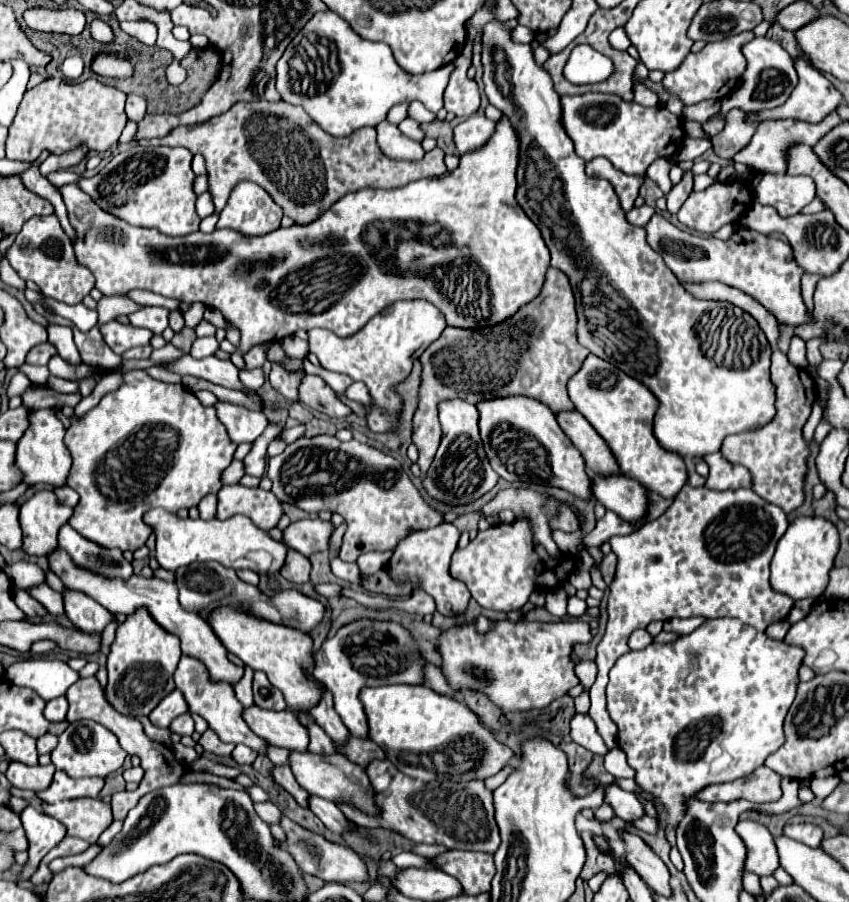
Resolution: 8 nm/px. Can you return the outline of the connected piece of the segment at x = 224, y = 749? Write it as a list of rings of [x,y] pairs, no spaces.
[[[208,729],[208,731],[204,731],[202,733],[202,737],[200,737],[200,745],[204,747],[204,751],[210,751],[210,753],[214,753],[214,755],[230,755],[232,753],[232,749],[234,749],[234,745],[232,743],[224,743],[224,741],[220,741],[220,737],[212,731],[212,729]]]

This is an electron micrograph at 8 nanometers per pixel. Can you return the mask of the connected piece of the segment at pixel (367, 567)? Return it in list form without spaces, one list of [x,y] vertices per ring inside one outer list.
[[[390,551],[388,553],[364,553],[356,559],[358,567],[360,567],[360,573],[362,575],[374,575],[376,571],[380,571],[390,559]]]

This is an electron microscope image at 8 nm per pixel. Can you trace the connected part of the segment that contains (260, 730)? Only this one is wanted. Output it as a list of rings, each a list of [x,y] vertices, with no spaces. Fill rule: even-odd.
[[[260,707],[244,709],[244,719],[248,727],[266,739],[274,747],[284,747],[288,751],[306,751],[308,749],[308,727],[300,723],[300,719],[284,709],[284,711],[268,711]]]

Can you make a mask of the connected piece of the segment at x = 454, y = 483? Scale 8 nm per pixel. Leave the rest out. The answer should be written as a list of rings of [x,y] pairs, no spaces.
[[[454,399],[454,401],[442,401],[438,405],[438,411],[440,411],[440,423],[442,423],[442,441],[422,483],[428,495],[436,501],[442,501],[450,507],[468,505],[480,499],[484,493],[488,493],[498,481],[496,471],[488,463],[488,457],[484,453],[484,445],[478,433],[478,409],[470,403]]]

